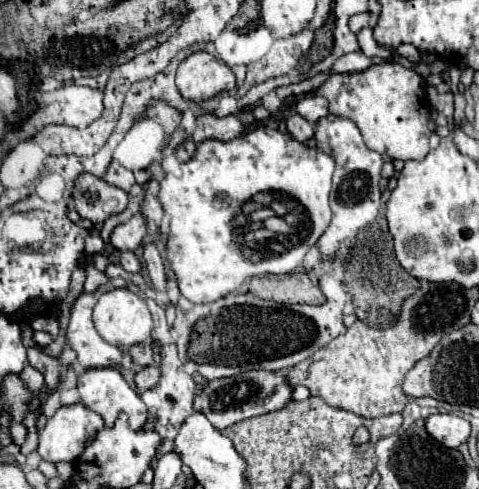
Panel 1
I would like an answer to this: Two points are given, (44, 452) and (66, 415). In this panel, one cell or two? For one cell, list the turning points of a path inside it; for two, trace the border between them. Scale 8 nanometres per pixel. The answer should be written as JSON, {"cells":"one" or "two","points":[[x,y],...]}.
{"cells":"one","points":[[57,433]]}

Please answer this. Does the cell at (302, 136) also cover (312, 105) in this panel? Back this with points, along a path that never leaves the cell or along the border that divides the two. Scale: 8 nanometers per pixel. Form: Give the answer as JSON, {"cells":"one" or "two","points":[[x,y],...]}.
{"cells":"two","points":[[292,111],[294,113],[297,113],[299,116],[302,116],[303,118],[305,118],[305,120],[308,120],[311,124],[314,125]]}

